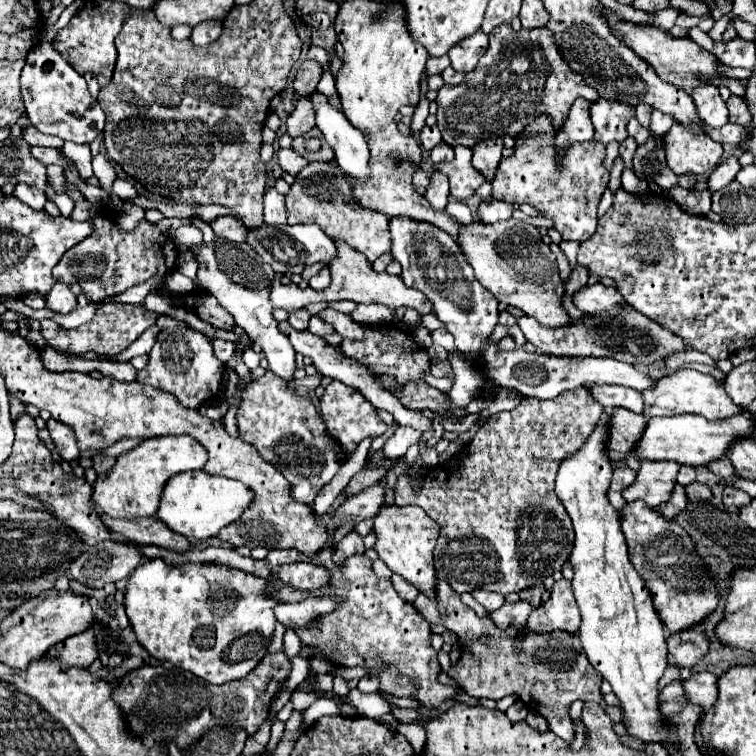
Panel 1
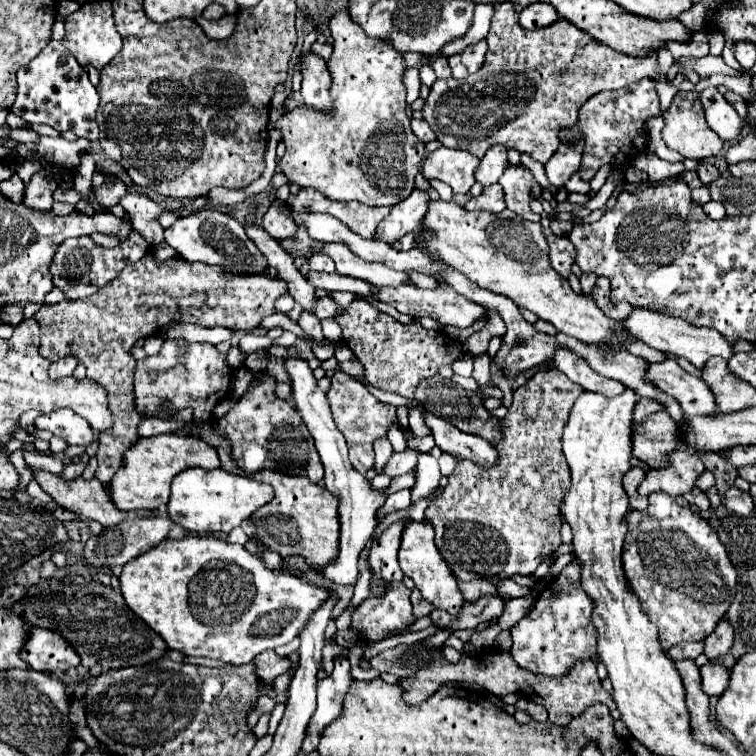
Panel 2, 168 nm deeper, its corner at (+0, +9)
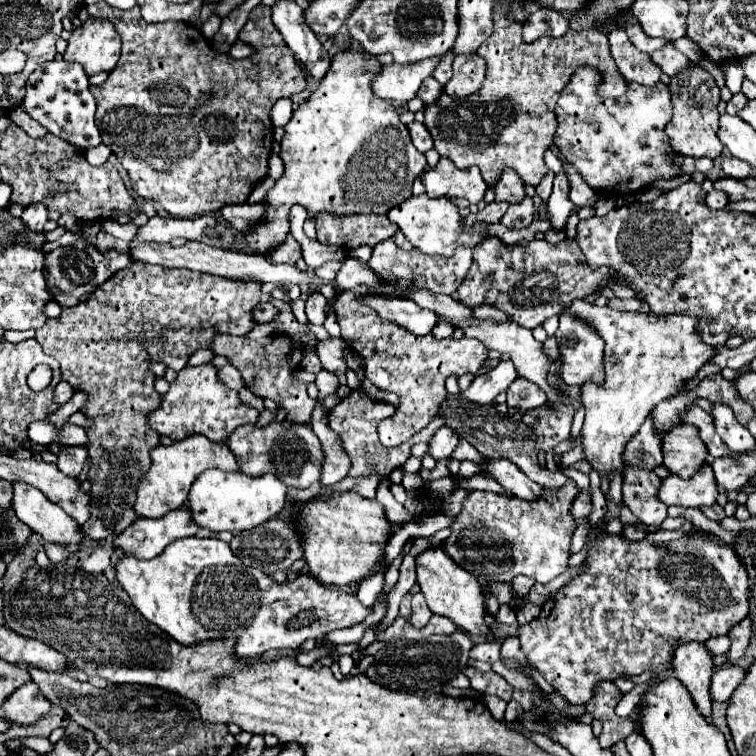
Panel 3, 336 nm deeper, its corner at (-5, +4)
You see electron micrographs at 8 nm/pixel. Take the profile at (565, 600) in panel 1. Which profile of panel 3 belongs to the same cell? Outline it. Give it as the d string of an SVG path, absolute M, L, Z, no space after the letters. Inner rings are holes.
M696 531L694 535L690 535L686 541L684 541L684 551L672 551L670 545L646 545L644 541L630 541L626 539L622 533L612 533L608 535L604 541L596 543L588 557L584 559L584 565L582 565L582 571L580 575L576 575L572 581L568 581L564 587L558 589L558 593L554 597L550 597L538 619L532 619L528 625L522 625L518 629L518 637L520 637L520 647L522 647L522 653L526 657L526 661L536 667L542 677L564 697L568 699L570 703L586 703L590 697L592 697L592 691L594 691L594 685L598 681L614 681L618 677L622 677L624 673L626 675L640 675L644 671L652 671L652 673L662 673L666 669L672 669L672 655L674 651L682 645L682 643L690 643L690 641L698 641L698 643L704 643L706 639L710 637L716 637L716 635L726 635L736 623L740 623L744 617L748 615L748 575L746 575L746 569L742 567L740 559L736 557L732 545L728 545L726 541L722 541L718 535L714 533L706 533L706 531Z

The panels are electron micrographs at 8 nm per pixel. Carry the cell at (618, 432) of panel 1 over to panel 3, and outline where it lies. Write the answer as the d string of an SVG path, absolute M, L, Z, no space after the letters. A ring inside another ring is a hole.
M682 423L682 427L674 427L666 439L662 439L664 467L678 477L692 477L700 465L706 461L706 445L698 437L698 429Z

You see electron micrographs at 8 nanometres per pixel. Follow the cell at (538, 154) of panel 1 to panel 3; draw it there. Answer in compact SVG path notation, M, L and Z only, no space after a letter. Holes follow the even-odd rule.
M524 197L522 203L516 203L516 205L508 207L508 211L504 213L500 223L506 225L506 227L516 227L516 229L528 227L534 219L532 213L534 213L534 201L532 201L532 197Z

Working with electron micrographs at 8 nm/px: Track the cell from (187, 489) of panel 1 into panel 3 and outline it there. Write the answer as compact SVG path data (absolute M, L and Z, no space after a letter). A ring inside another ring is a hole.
M220 469L204 471L190 487L188 511L198 527L210 529L212 533L230 531L238 535L240 531L262 525L264 521L278 515L286 505L286 485L274 475L248 477L240 471L224 473Z

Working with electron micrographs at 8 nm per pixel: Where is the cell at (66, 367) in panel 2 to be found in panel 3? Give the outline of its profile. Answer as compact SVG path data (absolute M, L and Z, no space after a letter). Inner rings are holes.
M60 381L54 389L54 401L58 405L64 405L66 401L70 401L72 395L74 395L74 387L70 387L70 383L66 383L66 381Z

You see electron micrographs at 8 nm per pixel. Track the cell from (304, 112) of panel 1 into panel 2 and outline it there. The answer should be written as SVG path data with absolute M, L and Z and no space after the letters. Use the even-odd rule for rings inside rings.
M347 10L337 12L329 20L329 30L333 38L333 54L327 60L327 68L331 72L333 110L321 112L301 104L273 122L273 128L283 134L281 140L287 148L285 156L279 160L279 169L283 170L289 184L297 184L299 188L315 188L329 200L357 200L369 206L395 206L411 194L413 180L419 174L425 158L425 144L411 132L407 118L405 86L401 86L401 70L405 70L403 56L397 54L389 42L375 42L369 38L349 18Z

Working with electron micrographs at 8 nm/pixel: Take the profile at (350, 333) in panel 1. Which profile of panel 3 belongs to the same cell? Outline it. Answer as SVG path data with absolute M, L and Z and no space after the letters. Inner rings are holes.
M312 293L312 295L308 297L308 301L306 301L306 315L308 315L308 321L314 323L314 325L322 325L324 319L326 319L326 315L328 315L326 307L328 307L326 297L324 297L322 293Z

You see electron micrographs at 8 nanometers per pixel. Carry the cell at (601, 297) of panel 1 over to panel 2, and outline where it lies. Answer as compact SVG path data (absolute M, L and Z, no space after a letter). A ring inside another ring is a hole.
M633 308L631 316L625 320L625 326L637 334L637 338L641 338L645 344L649 344L651 348L665 352L665 354L673 354L679 358L685 358L687 362L691 362L697 370L703 370L705 362L713 356L721 356L725 360L729 360L735 352L733 346L729 344L727 338L723 338L721 334L717 334L717 330L709 330L709 328L697 328L691 326L687 322L681 322L679 318L669 318L663 314L653 314L649 310L637 310Z

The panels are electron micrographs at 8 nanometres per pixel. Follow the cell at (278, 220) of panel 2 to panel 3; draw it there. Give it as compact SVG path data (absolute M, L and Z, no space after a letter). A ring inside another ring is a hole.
M290 233L278 247L274 247L274 251L270 251L270 259L274 263L290 263L290 265L294 265L300 257L302 257L300 243Z

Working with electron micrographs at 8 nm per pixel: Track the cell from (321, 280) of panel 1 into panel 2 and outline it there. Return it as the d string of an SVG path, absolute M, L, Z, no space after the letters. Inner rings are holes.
M313 254L309 258L309 268L311 270L325 270L325 272L335 272L335 264L327 254Z

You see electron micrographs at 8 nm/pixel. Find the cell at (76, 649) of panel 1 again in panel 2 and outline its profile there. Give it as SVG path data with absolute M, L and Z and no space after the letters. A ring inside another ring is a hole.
M31 628L27 632L25 646L21 648L21 660L25 660L33 670L49 674L67 672L81 664L77 654L73 654L69 642L65 642L51 630L37 630L37 628Z

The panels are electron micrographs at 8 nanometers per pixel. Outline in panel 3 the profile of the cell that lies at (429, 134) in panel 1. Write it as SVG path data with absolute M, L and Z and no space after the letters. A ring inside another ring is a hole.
M412 121L412 123L408 125L408 131L410 131L410 135L412 135L414 147L416 147L420 153L426 153L428 149L434 147L434 143L432 143L432 139L430 139L430 133L426 131L426 127L424 127L422 123Z

